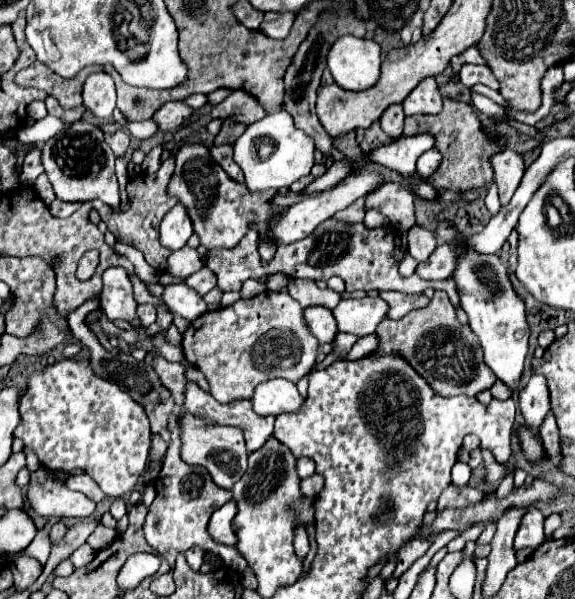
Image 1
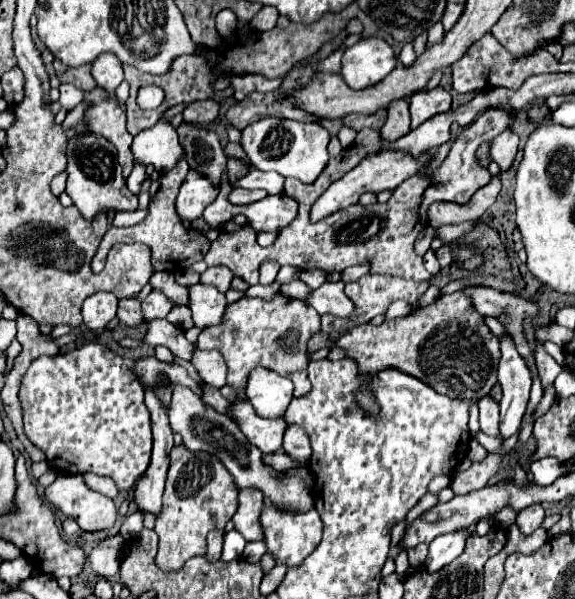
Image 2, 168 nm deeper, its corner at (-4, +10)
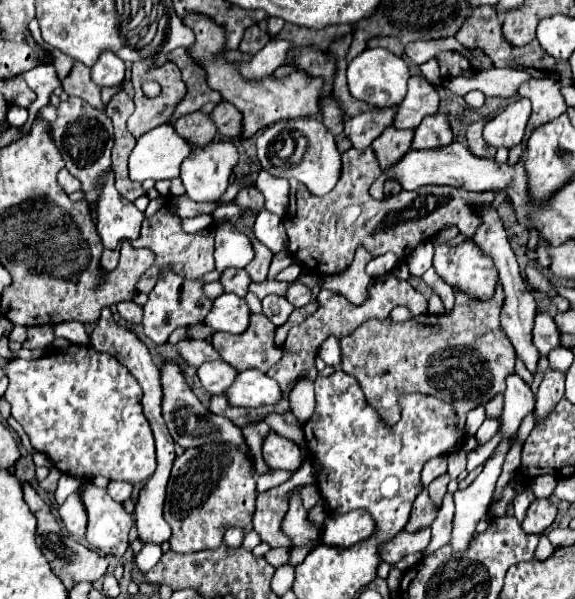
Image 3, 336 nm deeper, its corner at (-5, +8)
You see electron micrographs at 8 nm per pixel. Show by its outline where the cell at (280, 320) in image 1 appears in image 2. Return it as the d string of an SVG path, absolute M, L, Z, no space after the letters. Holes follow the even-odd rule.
M278 296L272 302L262 298L240 298L230 304L226 310L226 322L222 326L204 328L198 338L200 350L218 350L224 354L228 364L228 386L242 390L246 378L254 366L264 366L274 370L294 382L294 396L302 398L312 390L308 380L308 356L306 342L312 334L318 332L320 316L316 310L310 310L302 300L292 300Z

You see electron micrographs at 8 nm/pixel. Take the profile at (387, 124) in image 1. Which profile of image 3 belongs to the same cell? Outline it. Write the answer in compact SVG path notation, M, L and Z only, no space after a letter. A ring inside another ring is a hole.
M395 126L385 128L381 136L375 138L371 144L379 158L381 170L395 164L403 156L403 152L411 148L411 140L413 140L413 130L399 130Z

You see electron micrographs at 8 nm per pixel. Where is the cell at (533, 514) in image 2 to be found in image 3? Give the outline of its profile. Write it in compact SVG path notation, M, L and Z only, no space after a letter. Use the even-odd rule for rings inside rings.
M539 498L539 500L535 500L535 502L529 506L527 516L525 516L525 520L521 522L521 528L523 528L527 534L543 534L543 532L547 532L547 528L553 524L555 514L557 514L557 508L555 508L549 500Z

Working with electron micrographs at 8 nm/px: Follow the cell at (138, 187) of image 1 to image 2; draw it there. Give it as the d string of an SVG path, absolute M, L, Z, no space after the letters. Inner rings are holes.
M182 160L182 162L178 162L176 170L170 170L166 174L162 174L162 186L152 196L152 202L148 206L150 214L146 216L144 222L140 222L140 224L136 224L132 228L110 228L104 234L100 242L100 248L98 248L94 260L92 260L92 270L94 272L100 272L104 268L109 250L118 242L148 244L152 248L152 272L176 272L176 270L184 270L184 268L192 266L194 262L204 260L204 256L206 256L206 252L210 248L210 240L206 238L206 234L202 234L202 232L198 232L198 230L194 230L190 226L184 226L182 220L178 218L176 206L174 206L178 190L182 186L182 178L186 178L188 170L190 170L188 162Z

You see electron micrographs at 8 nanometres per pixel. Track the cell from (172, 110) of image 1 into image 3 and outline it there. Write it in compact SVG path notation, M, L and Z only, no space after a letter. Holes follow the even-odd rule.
M219 102L209 116L211 116L211 120L215 122L217 132L219 132L221 136L231 136L231 138L235 138L235 136L239 136L241 130L243 130L243 128L241 128L241 112L239 112L233 104L229 104L229 102Z

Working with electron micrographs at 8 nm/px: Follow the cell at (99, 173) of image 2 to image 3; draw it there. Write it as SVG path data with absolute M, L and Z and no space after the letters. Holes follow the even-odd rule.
M113 170L107 172L107 180L99 180L95 184L99 188L99 200L95 202L95 218L97 218L97 234L105 248L117 248L121 240L135 240L141 230L143 212L137 206L115 190Z

